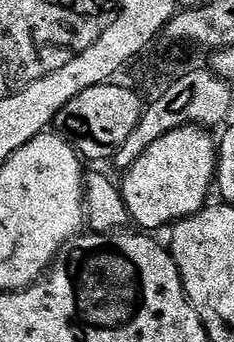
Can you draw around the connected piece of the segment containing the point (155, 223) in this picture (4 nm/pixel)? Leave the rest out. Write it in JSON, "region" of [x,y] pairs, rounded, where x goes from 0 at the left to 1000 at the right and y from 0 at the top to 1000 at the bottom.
{"region":[[[838,365],[748,377],[679,401],[679,412],[662,412],[662,424],[645,424],[645,436],[628,436],[628,447],[611,447],[611,459],[594,459],[594,471],[577,471],[577,482],[560,482],[547,500],[530,503],[521,523],[534,526],[513,526],[509,535],[517,573],[551,614],[556,643],[603,661],[590,667],[637,681],[671,681],[684,664],[718,667],[774,640],[850,623],[859,608],[880,602],[889,582],[876,579],[889,576],[893,558],[902,570],[915,556],[927,509],[932,421],[915,398],[906,406],[893,395],[906,392],[880,374]]]}

